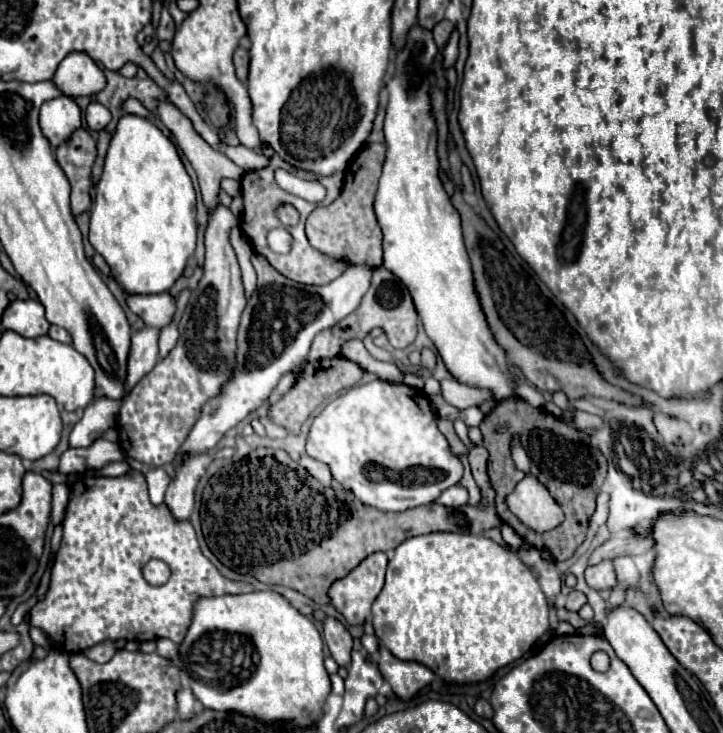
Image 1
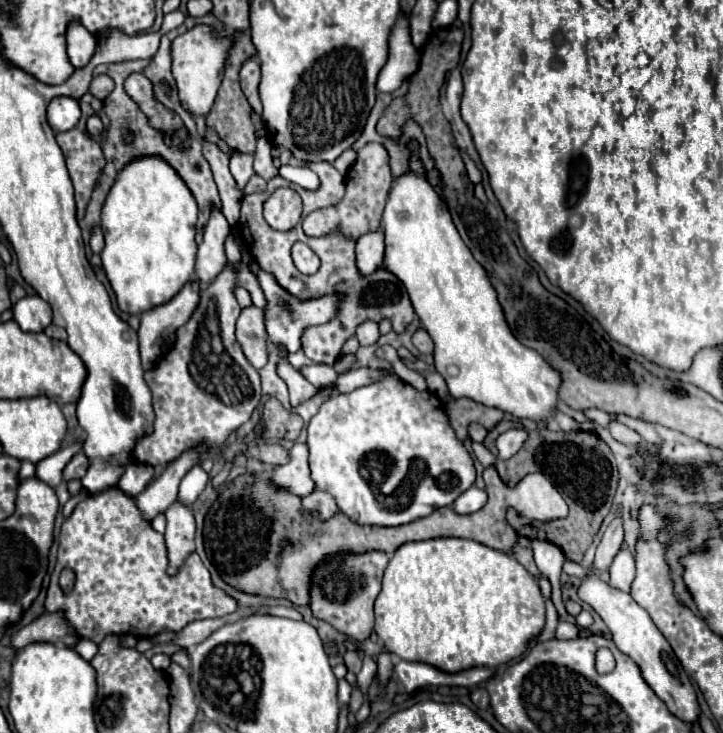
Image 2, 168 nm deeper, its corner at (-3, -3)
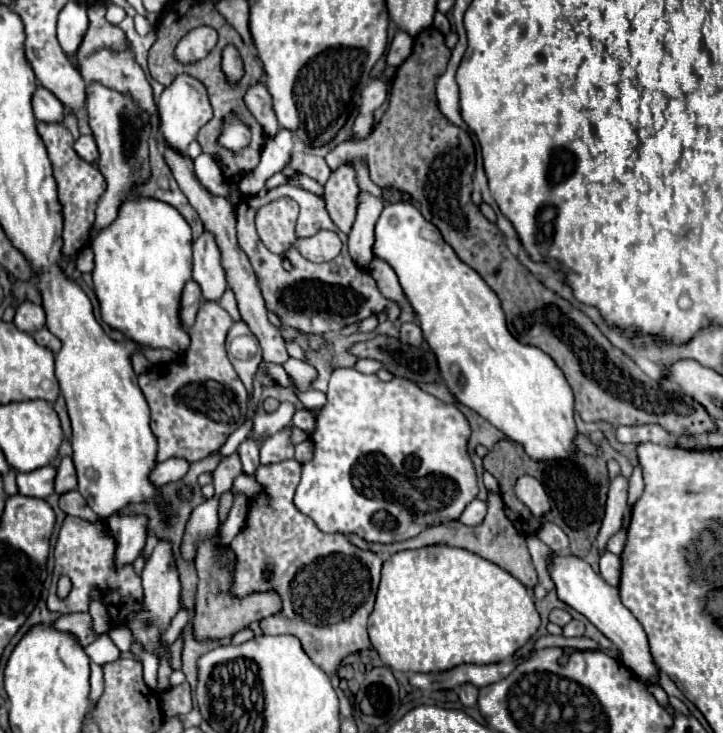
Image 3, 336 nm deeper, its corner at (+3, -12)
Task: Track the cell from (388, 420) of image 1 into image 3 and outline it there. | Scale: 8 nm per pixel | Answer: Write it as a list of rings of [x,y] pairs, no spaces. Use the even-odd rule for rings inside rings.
[[[337,368],[331,374],[329,380],[329,390],[327,390],[327,404],[317,410],[317,428],[311,434],[311,440],[315,444],[315,454],[309,462],[303,464],[303,474],[301,474],[301,482],[297,486],[295,492],[295,506],[301,514],[309,516],[315,526],[321,532],[343,532],[343,534],[357,534],[361,536],[365,542],[371,544],[393,544],[393,542],[401,542],[401,540],[409,540],[417,534],[421,534],[427,526],[435,526],[441,522],[449,522],[449,520],[457,520],[461,516],[461,512],[465,510],[465,506],[477,496],[479,492],[479,484],[477,484],[477,474],[475,474],[475,466],[469,458],[467,452],[467,442],[469,442],[469,422],[467,418],[461,414],[461,410],[453,404],[445,404],[441,400],[437,400],[435,396],[423,392],[417,384],[405,380],[405,378],[393,378],[389,382],[381,382],[375,374],[361,374],[353,368]]]

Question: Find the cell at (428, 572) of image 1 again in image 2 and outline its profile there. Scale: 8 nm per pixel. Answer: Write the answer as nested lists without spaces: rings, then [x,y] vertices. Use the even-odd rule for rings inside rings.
[[[447,537],[447,539],[427,539],[427,541],[411,541],[401,545],[395,555],[391,557],[385,575],[383,575],[383,589],[375,601],[375,633],[383,641],[387,651],[393,651],[397,657],[405,661],[423,661],[429,663],[445,673],[459,673],[471,667],[499,667],[505,665],[517,657],[521,657],[529,643],[543,631],[545,627],[545,599],[539,591],[539,585],[535,577],[509,553],[491,549],[483,543],[471,541],[471,539],[457,539],[457,537]]]

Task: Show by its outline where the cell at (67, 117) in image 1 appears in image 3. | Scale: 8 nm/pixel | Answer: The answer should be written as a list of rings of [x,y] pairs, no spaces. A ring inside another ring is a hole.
[[[39,84],[37,92],[33,92],[33,114],[41,122],[61,122],[63,104],[45,86]]]

